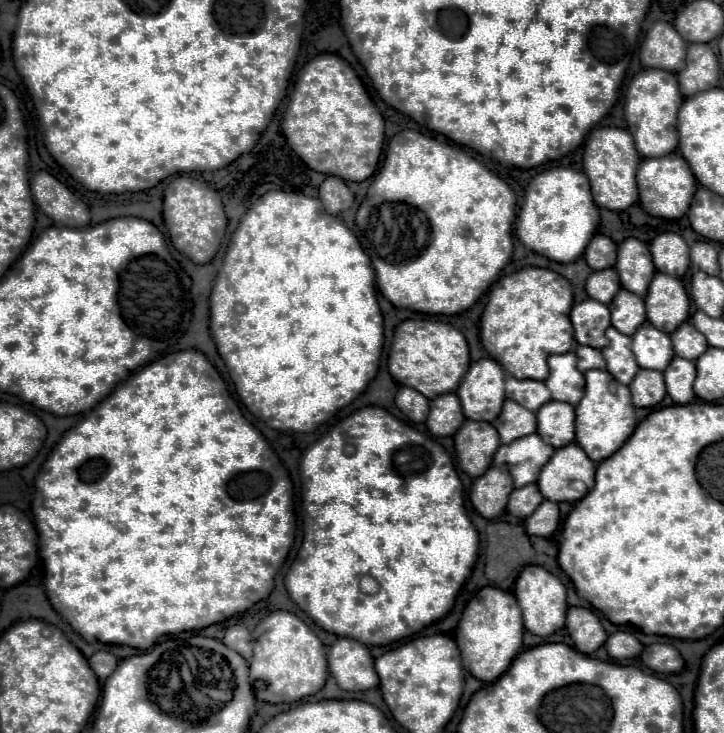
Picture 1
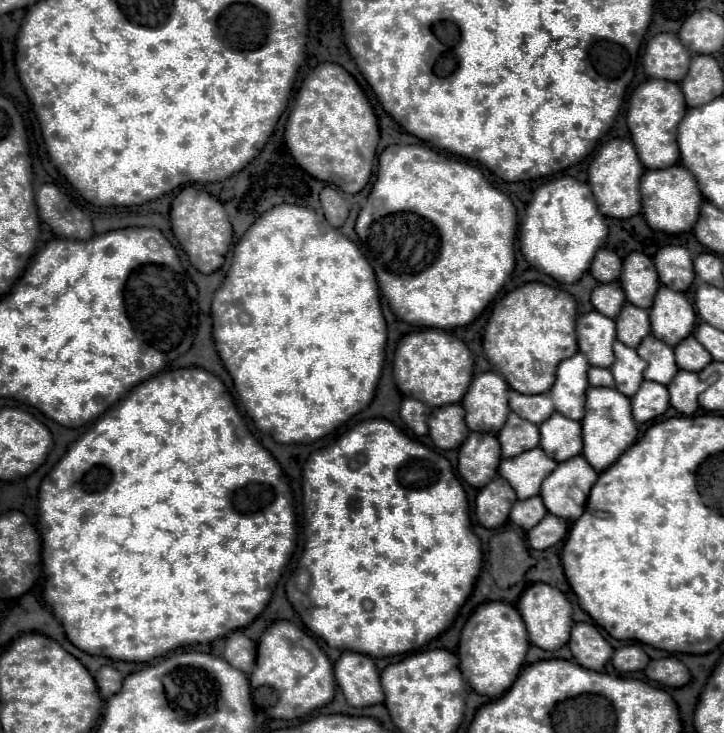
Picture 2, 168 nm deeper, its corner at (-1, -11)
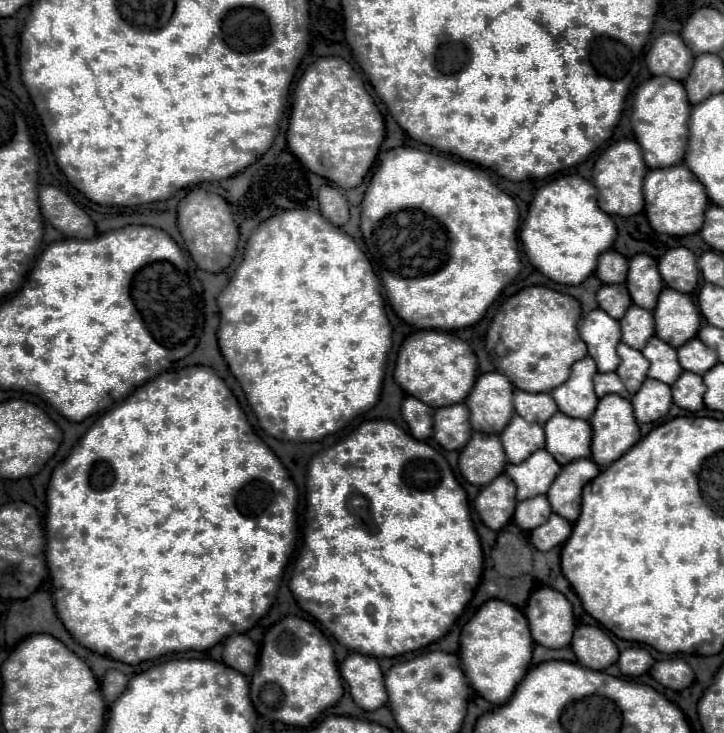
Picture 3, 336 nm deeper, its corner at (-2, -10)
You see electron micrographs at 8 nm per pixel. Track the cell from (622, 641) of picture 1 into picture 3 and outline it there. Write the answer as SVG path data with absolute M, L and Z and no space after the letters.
M628 648L620 652L620 658L618 658L618 668L624 676L642 676L650 670L652 664L654 664L654 658L644 648Z

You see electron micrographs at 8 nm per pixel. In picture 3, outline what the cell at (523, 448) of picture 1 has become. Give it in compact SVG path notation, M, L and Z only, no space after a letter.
M536 450L528 460L506 466L506 474L518 488L518 500L546 494L550 482L558 476L558 472L558 462L554 462L554 458L546 450Z

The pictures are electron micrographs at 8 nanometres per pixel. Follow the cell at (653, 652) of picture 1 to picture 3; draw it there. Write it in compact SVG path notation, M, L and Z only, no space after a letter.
M680 658L656 662L650 670L650 676L670 690L684 690L694 682L692 668Z

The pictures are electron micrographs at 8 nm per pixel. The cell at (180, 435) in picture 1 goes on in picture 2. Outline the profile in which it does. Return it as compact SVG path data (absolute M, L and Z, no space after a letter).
M183 367L183 369L175 369L175 371L163 371L147 381L143 381L141 385L137 385L135 389L129 391L129 395L125 399L121 399L117 405L113 405L95 425L89 433L85 433L81 439L77 439L67 455L57 463L57 467L41 481L41 487L39 487L39 533L41 533L41 539L43 539L43 573L45 573L45 599L47 603L53 607L53 613L55 617L63 623L63 629L69 637L69 641L79 647L81 651L89 653L89 655L103 655L103 657L109 657L109 659L121 659L121 661L135 661L135 663L145 663L145 661L151 661L155 657L164 656L165 653L173 651L173 649L179 649L179 647L185 647L188 645L195 645L195 643L211 643L219 637L225 637L227 633L231 631L237 631L237 629L245 629L263 609L265 605L269 603L271 599L271 593L281 577L281 571L283 567L287 565L289 557L293 554L295 541L296 541L296 528L295 528L295 514L291 509L291 487L289 487L289 481L283 473L283 469L279 467L279 463L273 459L273 455L253 437L253 433L245 427L245 421L241 419L231 395L227 393L223 381L219 377L215 377L213 373L201 369L201 367Z

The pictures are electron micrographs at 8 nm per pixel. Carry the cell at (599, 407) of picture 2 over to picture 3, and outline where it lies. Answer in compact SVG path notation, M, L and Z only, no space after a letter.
M606 394L598 400L596 412L590 420L592 424L592 460L598 466L608 466L614 460L618 460L626 450L630 450L638 440L640 440L640 428L632 412L632 404L628 398L622 398L618 394Z

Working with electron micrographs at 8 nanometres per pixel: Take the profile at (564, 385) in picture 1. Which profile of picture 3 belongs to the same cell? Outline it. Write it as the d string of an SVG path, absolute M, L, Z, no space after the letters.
M590 356L578 360L572 366L570 378L550 392L560 412L572 418L590 420L590 414L594 414L594 406L598 404L598 396L594 394L592 388L594 374L596 374L596 364Z

